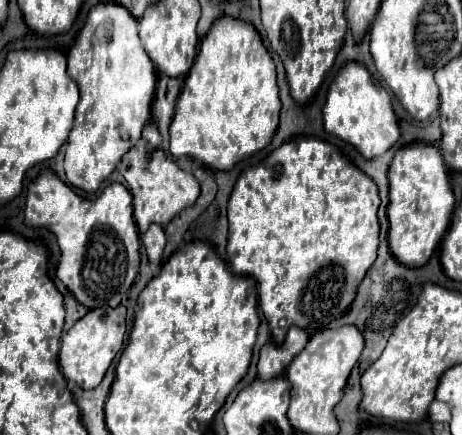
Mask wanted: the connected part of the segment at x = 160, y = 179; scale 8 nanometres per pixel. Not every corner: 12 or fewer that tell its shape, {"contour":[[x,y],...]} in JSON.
{"contour":[[155,124],[119,162],[141,234],[199,198]]}

